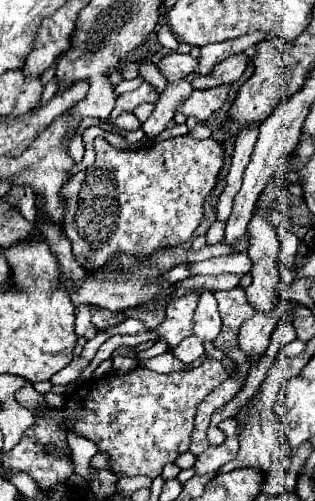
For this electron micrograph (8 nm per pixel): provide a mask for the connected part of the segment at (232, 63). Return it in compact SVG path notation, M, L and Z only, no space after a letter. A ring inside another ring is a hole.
M246 54L230 56L224 62L220 62L218 66L214 66L214 70L210 74L198 72L192 80L192 86L196 90L202 90L202 88L214 88L214 86L220 86L220 84L232 84L242 76L242 72L246 68L246 60L248 60Z

